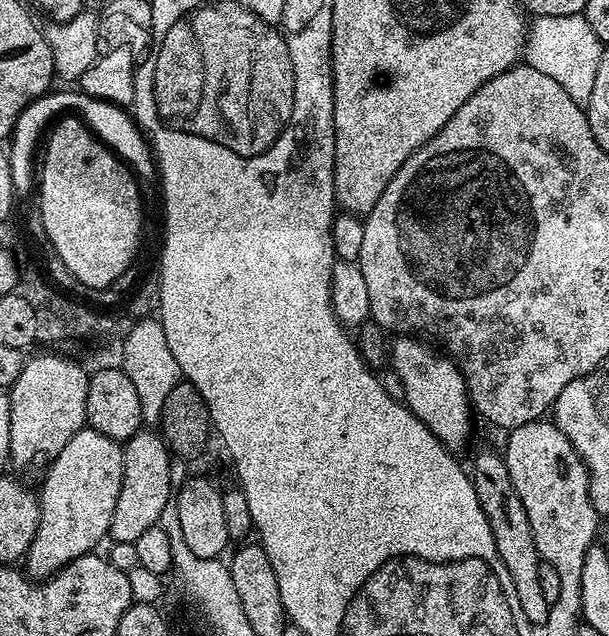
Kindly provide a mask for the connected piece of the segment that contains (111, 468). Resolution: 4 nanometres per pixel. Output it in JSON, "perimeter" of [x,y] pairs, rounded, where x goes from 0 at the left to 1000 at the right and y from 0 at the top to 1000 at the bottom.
{"perimeter":[[[141,668],[120,687],[113,687],[113,700],[107,700],[107,706],[94,712],[94,719],[69,748],[71,772],[62,774],[64,824],[41,874],[41,898],[49,909],[59,914],[80,909],[113,882],[151,871],[161,862],[156,858],[169,846],[177,846],[186,819],[186,799],[192,794],[192,775],[199,775],[200,748],[202,706],[190,692],[172,687],[172,681],[159,681]]]}

